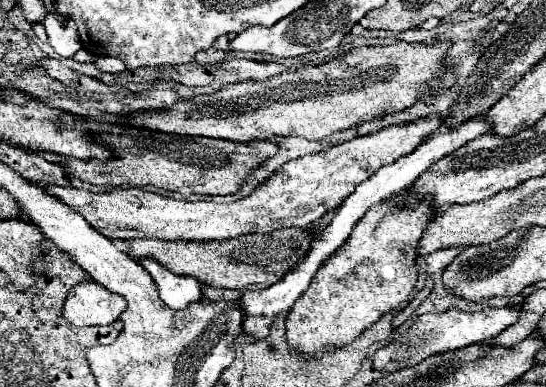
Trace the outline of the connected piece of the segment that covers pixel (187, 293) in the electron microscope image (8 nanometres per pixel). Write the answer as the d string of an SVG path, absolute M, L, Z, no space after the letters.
M142 258L140 264L150 272L152 280L158 284L160 298L174 310L186 308L190 302L196 302L202 298L200 282L192 276L178 276L164 268L160 262L152 258Z

